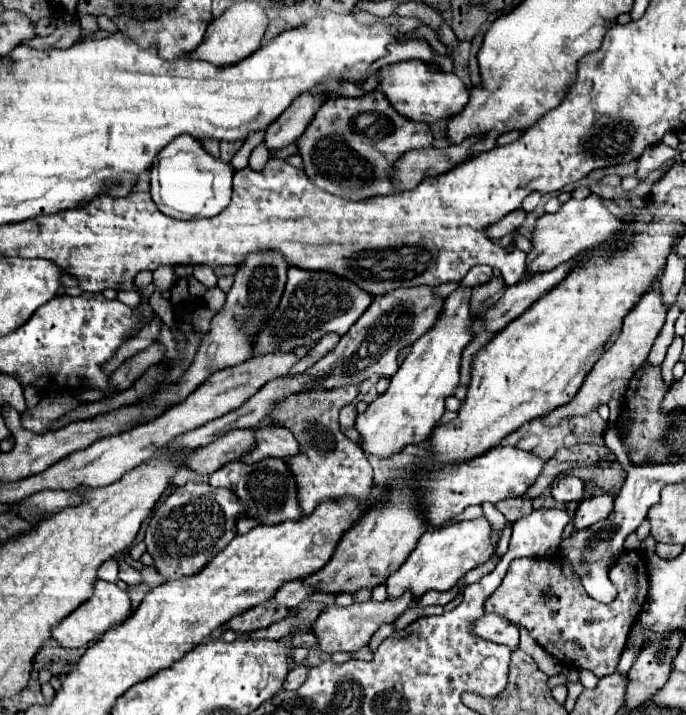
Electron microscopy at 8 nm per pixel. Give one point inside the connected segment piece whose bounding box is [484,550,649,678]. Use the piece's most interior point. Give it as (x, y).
(542, 595)

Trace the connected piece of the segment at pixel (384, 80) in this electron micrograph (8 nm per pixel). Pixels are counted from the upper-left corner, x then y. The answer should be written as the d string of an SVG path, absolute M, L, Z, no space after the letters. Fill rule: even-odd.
M408 60L394 66L384 66L380 70L378 90L394 106L394 110L398 110L398 114L426 124L452 118L468 104L468 90L456 74L432 70L432 66L424 64L422 60Z

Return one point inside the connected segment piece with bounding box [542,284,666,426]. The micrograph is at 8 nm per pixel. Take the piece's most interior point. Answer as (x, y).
(612, 373)

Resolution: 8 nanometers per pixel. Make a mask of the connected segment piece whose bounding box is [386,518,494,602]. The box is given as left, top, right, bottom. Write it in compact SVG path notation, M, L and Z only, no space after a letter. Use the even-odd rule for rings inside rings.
M486 518L454 522L442 528L428 528L406 562L386 580L388 598L398 598L404 594L404 590L410 590L410 594L414 594L414 602L418 602L428 590L450 590L460 578L464 578L466 572L470 572L478 564L484 564L492 556L494 546L490 544L490 536L492 528Z

